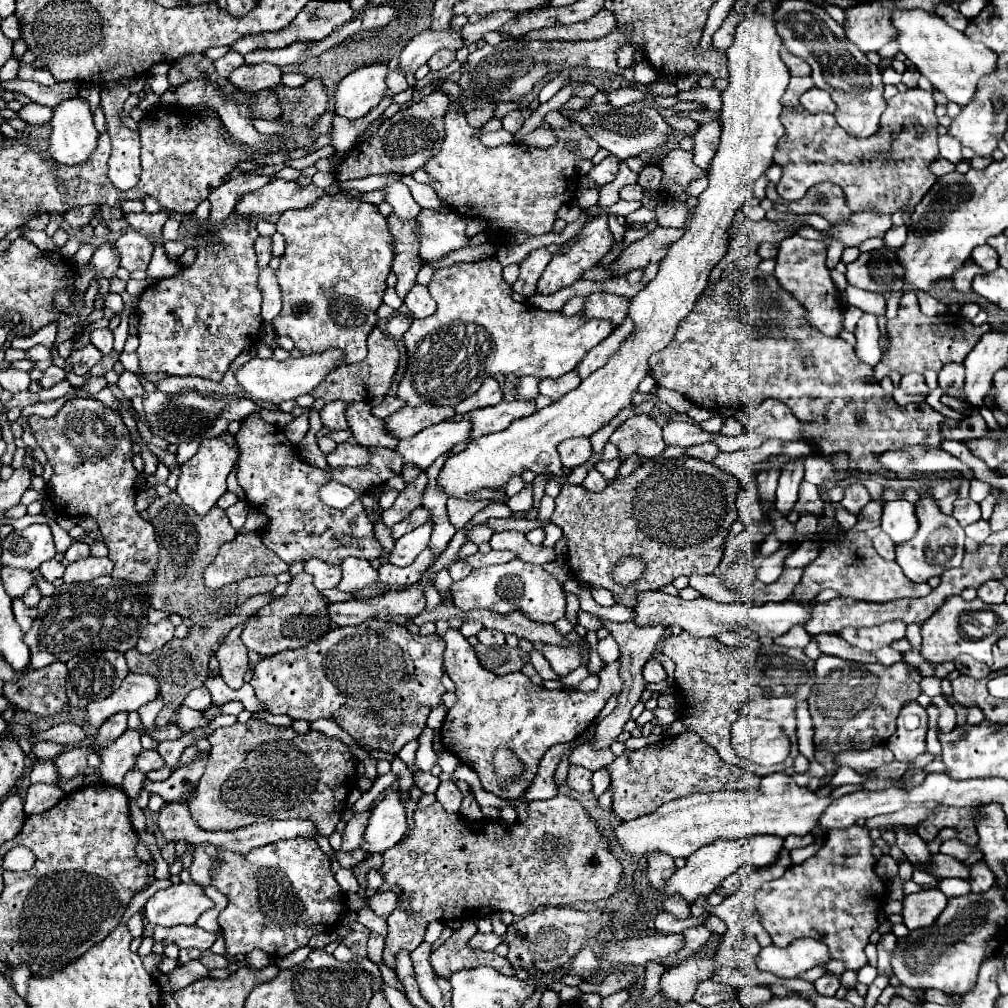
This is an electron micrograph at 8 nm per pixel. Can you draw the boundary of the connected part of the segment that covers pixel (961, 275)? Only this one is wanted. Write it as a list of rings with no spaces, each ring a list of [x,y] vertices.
[[[968,260],[966,266],[962,266],[958,272],[954,272],[952,276],[952,282],[954,282],[954,288],[960,292],[960,294],[972,294],[972,278],[976,274],[984,274],[984,270],[974,262],[974,260]]]

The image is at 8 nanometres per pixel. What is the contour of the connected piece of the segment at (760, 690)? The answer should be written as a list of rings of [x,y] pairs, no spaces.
[[[683,631],[679,635],[666,636],[662,646],[662,654],[669,657],[675,664],[674,680],[680,694],[680,720],[688,724],[706,744],[718,750],[718,756],[759,778],[783,772],[793,766],[794,755],[774,766],[758,766],[746,758],[738,758],[730,746],[730,726],[740,716],[754,714],[768,720],[776,720],[788,736],[796,736],[796,704],[798,698],[786,698],[786,706],[782,704],[782,690],[778,684],[778,668],[784,664],[772,664],[768,660],[756,660],[750,664],[742,658],[740,648],[730,648],[718,642],[716,638],[694,638]]]

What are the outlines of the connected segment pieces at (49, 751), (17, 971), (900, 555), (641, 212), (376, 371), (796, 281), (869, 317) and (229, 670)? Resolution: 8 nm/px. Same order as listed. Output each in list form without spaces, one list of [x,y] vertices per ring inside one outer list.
[[[38,742],[32,746],[32,754],[38,760],[54,760],[62,750],[64,750],[64,746],[56,744],[56,742]]]
[[[14,968],[12,970],[12,986],[14,986],[14,990],[22,996],[22,998],[26,998],[26,994],[28,994],[28,980],[30,980],[30,970],[28,968]]]
[[[922,498],[916,504],[916,514],[918,514],[918,531],[910,542],[898,544],[896,546],[896,562],[904,570],[904,574],[912,582],[926,582],[932,576],[940,576],[944,572],[944,562],[952,558],[958,558],[964,552],[964,528],[952,518],[940,512],[938,504]]]
[[[645,207],[639,208],[626,217],[626,222],[629,224],[633,224],[635,222],[649,223],[652,221],[656,221],[656,213],[654,210],[650,210]]]
[[[374,328],[368,334],[368,356],[364,362],[358,364],[344,364],[338,370],[332,370],[324,382],[320,382],[310,394],[314,398],[322,398],[324,402],[332,402],[332,400],[344,400],[344,402],[352,402],[352,400],[372,400],[376,396],[386,396],[392,376],[396,372],[398,366],[398,348],[394,344],[392,338],[388,338],[384,332],[380,332],[380,328]]]
[[[788,236],[780,242],[780,250],[776,256],[774,276],[778,284],[788,294],[794,294],[802,308],[806,310],[806,320],[810,326],[820,330],[826,336],[838,336],[842,330],[842,310],[840,310],[840,292],[832,284],[830,272],[826,268],[826,244],[816,240],[806,240],[802,236]]]
[[[864,314],[856,326],[856,354],[860,360],[866,360],[866,364],[876,366],[882,358],[880,350],[880,330],[874,314]]]
[[[244,624],[234,626],[228,632],[228,636],[222,640],[220,648],[216,650],[216,658],[220,662],[220,676],[232,690],[242,688],[244,674],[248,668],[248,650],[240,640],[242,630],[244,630]]]

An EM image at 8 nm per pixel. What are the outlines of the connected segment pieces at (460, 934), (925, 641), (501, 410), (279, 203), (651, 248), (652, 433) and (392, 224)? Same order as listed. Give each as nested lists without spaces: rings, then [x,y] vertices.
[[[472,920],[462,922],[460,930],[454,932],[442,946],[438,946],[430,954],[430,964],[432,964],[434,972],[442,978],[450,978],[450,974],[464,970],[464,968],[490,966],[490,968],[496,968],[500,974],[514,976],[514,968],[510,966],[510,962],[506,958],[498,956],[496,952],[480,952],[480,950],[472,950],[468,946],[468,940],[474,934],[472,932],[474,928],[476,928],[476,924]]]
[[[952,596],[944,602],[944,606],[922,624],[922,646],[920,646],[920,654],[926,662],[930,664],[942,664],[942,662],[950,662],[960,654],[974,654],[974,658],[988,662],[988,640],[968,640],[962,634],[962,624],[960,618],[968,612],[968,610],[982,610],[976,600],[966,602],[966,600],[958,600],[960,596]]]
[[[514,400],[514,402],[500,402],[496,406],[480,408],[480,410],[468,412],[468,414],[456,414],[450,420],[454,420],[454,422],[458,422],[458,420],[472,422],[470,436],[478,438],[478,436],[486,436],[490,432],[500,432],[512,420],[524,418],[524,416],[530,416],[530,414],[534,414],[534,402]]]
[[[274,178],[270,184],[266,184],[260,190],[254,190],[250,194],[244,194],[238,206],[234,208],[234,216],[238,218],[270,218],[280,216],[284,210],[290,208],[304,208],[316,202],[316,198],[324,194],[337,194],[338,183],[335,181],[326,188],[319,188],[310,184],[306,188],[298,188],[296,182]]]
[[[658,226],[654,232],[650,232],[646,238],[634,242],[622,254],[618,256],[618,262],[614,260],[608,268],[614,276],[614,268],[618,268],[618,274],[626,274],[632,268],[646,268],[652,262],[660,262],[666,256],[666,250],[682,238],[686,230],[684,228],[662,228]]]
[[[650,416],[628,418],[610,436],[610,442],[614,442],[620,448],[620,460],[628,458],[630,454],[638,454],[642,458],[654,458],[668,448],[668,444],[660,436],[660,426],[654,420],[650,420]]]
[[[392,212],[386,222],[396,246],[396,258],[392,264],[392,272],[398,278],[396,292],[400,298],[404,298],[414,286],[418,270],[422,268],[422,262],[418,258],[418,216],[406,222]]]

